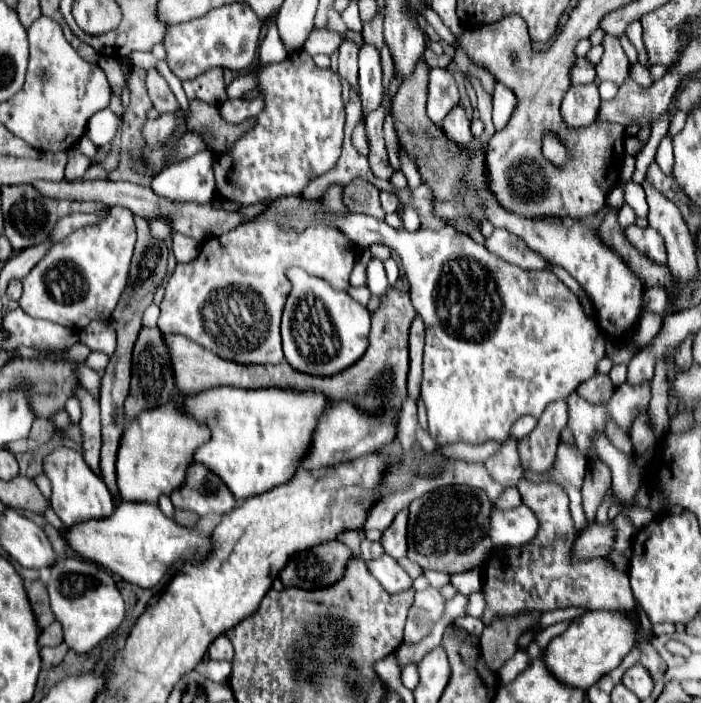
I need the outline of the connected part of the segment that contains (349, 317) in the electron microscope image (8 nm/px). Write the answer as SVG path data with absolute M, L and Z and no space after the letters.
M304 269L288 271L292 279L292 291L288 295L284 315L282 315L282 345L286 361L296 367L296 371L304 371L308 375L336 375L348 369L364 351L368 349L368 333L370 333L370 311L354 301L346 291L334 291L324 279L308 275Z

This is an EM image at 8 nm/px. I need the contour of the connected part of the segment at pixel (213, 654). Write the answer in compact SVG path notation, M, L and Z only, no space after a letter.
M220 635L208 649L208 657L212 661L232 661L234 657L234 649L232 649L232 643L226 635Z

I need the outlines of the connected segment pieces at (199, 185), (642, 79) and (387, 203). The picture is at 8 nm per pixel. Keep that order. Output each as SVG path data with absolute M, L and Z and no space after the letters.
M208 151L196 153L184 163L166 167L152 179L152 191L176 203L208 203L214 199L212 155Z
M634 63L632 65L632 71L630 71L630 77L638 83L638 85L650 85L652 83L652 77L650 77L650 73L648 73L648 69L646 67L642 67L640 63Z
M380 191L380 203L386 213L394 213L398 209L398 197L388 191Z

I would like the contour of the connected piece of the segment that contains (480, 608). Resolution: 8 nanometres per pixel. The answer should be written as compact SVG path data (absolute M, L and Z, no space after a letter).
M478 591L478 593L470 593L470 603L468 603L468 615L472 617L480 617L484 613L484 591Z

